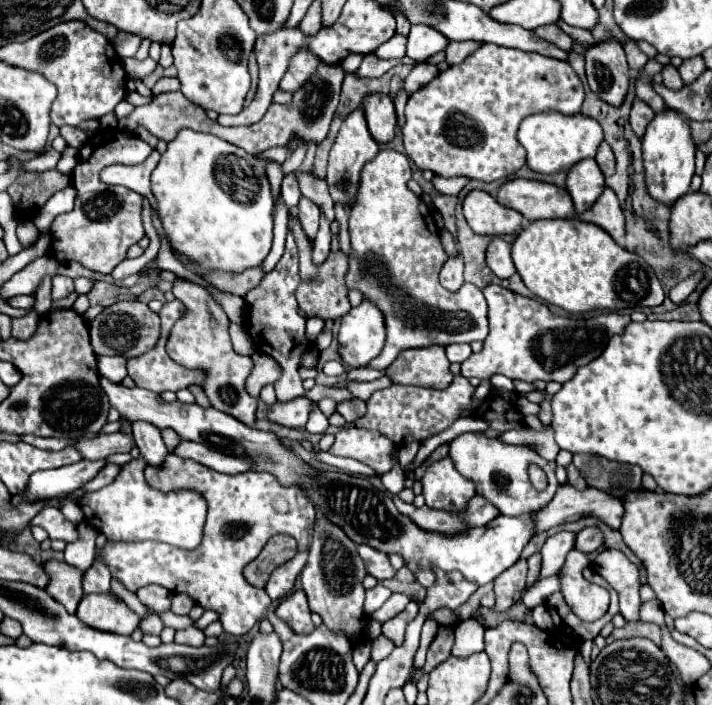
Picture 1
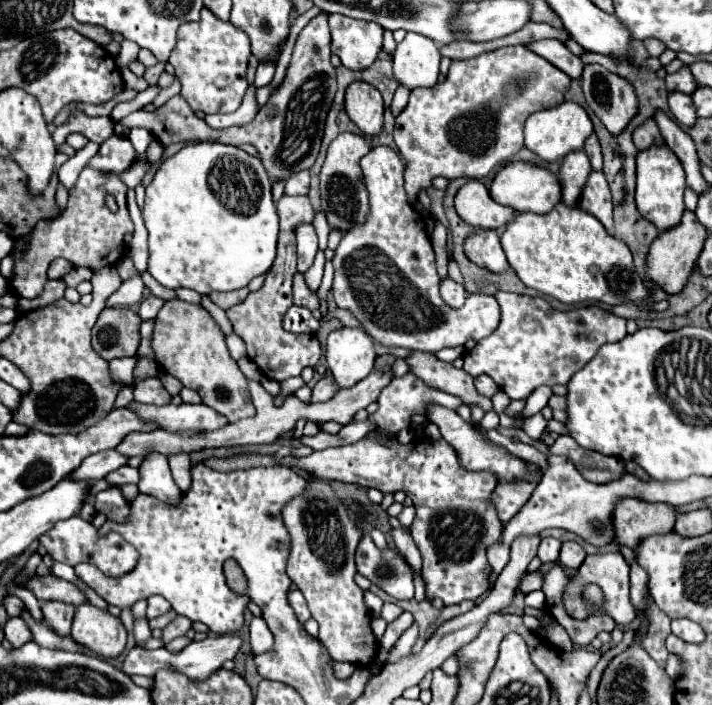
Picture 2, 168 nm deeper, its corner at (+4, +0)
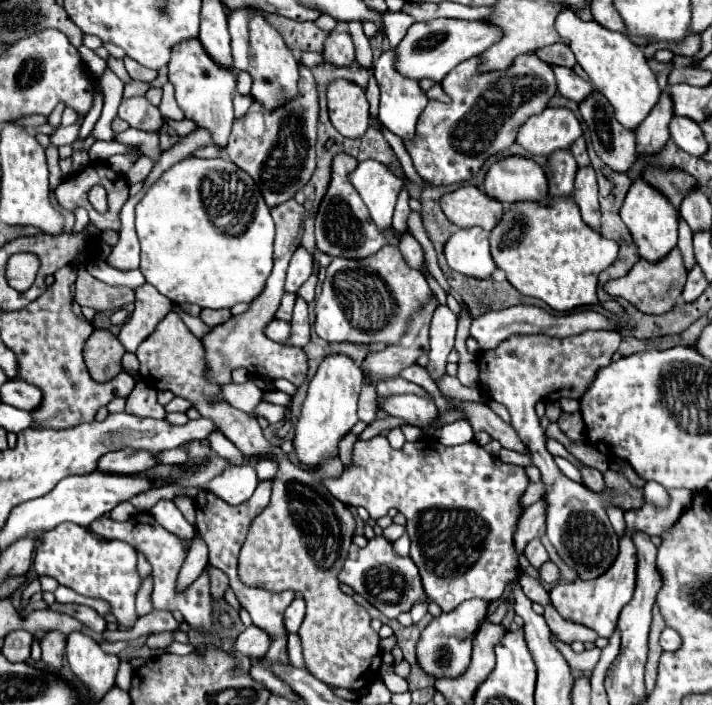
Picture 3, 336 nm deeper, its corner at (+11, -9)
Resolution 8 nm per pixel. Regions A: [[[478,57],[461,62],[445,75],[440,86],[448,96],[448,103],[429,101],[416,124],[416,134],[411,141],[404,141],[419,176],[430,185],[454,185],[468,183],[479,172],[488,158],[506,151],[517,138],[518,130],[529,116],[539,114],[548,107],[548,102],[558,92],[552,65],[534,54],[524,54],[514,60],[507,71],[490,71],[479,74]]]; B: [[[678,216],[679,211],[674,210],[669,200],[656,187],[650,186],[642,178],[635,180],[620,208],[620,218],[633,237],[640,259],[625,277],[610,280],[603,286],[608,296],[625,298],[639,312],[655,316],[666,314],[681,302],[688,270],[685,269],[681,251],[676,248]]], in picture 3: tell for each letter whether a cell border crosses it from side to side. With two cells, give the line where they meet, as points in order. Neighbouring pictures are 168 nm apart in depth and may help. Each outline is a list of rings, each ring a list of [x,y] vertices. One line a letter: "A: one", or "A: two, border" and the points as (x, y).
A: one
B: two, border (675, 248), (665, 257), (654, 263), (646, 259), (640, 259)

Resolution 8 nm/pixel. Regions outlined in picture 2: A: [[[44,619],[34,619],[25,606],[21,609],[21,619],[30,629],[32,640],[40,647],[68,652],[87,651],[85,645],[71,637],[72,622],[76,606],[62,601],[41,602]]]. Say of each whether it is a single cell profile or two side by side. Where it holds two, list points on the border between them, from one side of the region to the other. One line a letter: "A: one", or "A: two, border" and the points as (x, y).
A: two, border (44, 617), (61, 634), (70, 634)

